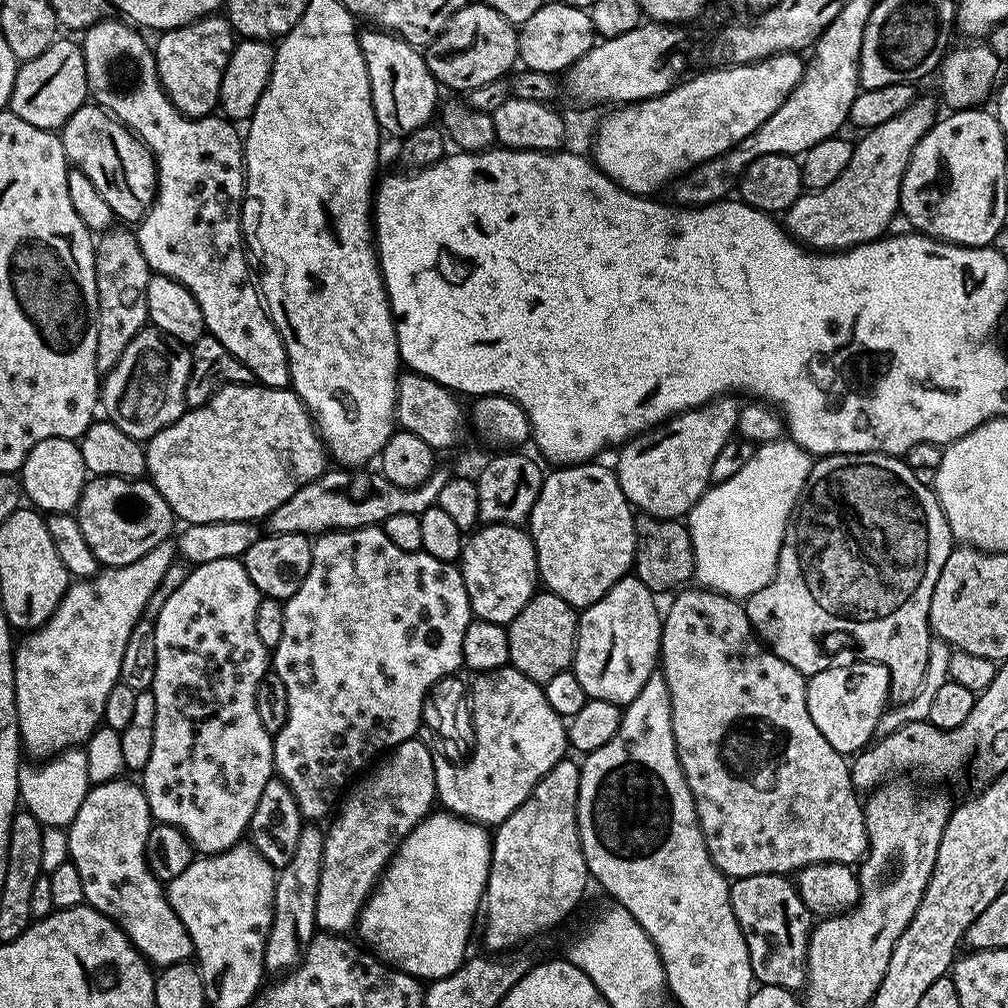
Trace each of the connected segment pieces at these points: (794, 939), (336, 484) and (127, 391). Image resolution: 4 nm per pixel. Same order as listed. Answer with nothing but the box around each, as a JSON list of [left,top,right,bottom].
[[730,872,814,990],[266,467,450,538],[102,326,192,442]]

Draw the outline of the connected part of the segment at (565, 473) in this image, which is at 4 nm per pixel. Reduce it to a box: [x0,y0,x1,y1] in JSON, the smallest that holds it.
[527,462,636,610]

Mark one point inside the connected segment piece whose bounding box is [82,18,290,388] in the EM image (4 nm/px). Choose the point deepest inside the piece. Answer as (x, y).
(191, 232)

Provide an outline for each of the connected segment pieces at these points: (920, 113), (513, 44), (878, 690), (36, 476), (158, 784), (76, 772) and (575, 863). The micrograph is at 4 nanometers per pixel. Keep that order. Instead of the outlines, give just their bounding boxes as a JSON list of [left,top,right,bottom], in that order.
[[782,98,938,252],[423,2,519,94],[806,659,890,754],[18,438,90,514],[142,558,274,856],[19,747,93,829],[483,758,590,954]]

